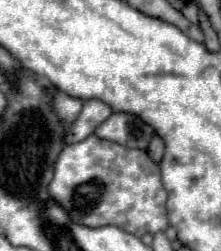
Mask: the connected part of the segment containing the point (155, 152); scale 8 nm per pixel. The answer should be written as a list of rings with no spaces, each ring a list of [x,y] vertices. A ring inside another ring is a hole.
[[[154,136],[150,146],[148,146],[148,156],[158,164],[162,160],[162,154],[164,154],[164,144],[162,144],[162,140],[158,136]]]

